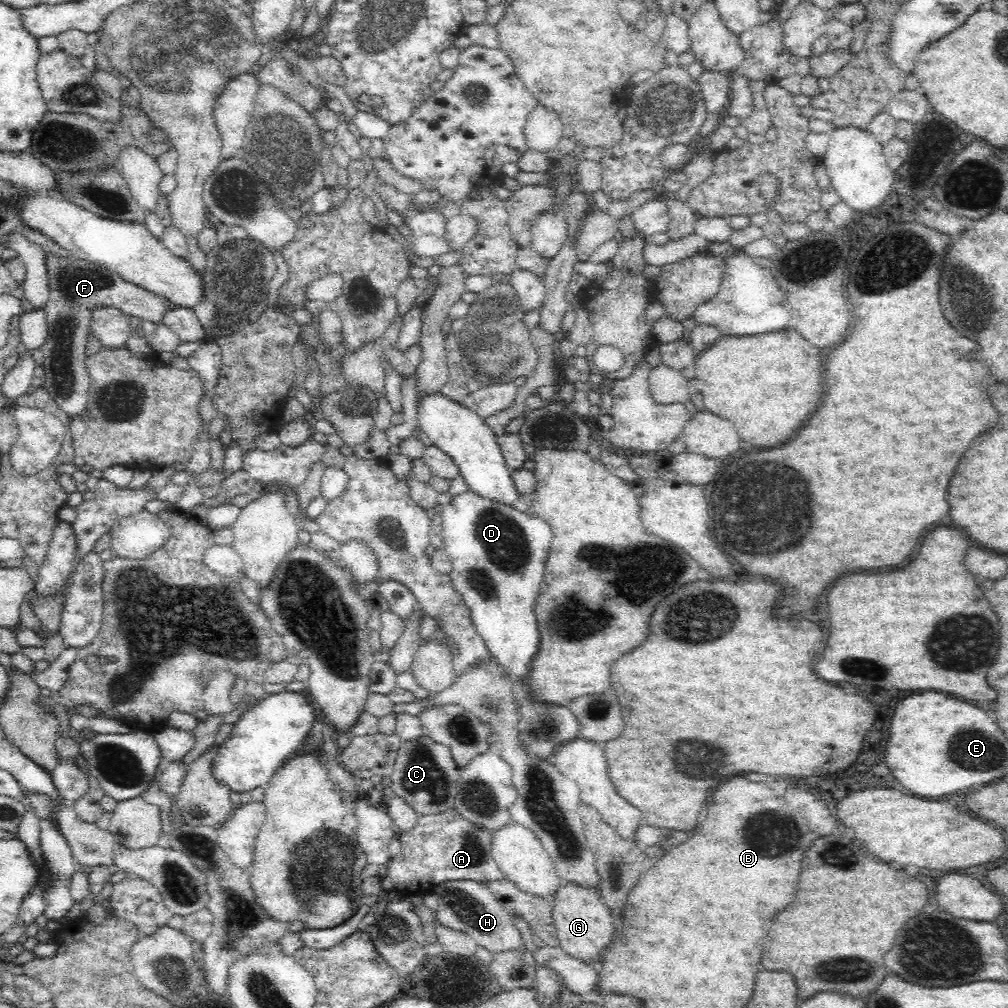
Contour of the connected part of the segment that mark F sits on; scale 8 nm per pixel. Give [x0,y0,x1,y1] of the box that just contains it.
[41,253,172,421]

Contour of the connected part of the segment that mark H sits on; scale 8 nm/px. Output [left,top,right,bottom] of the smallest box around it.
[432,881,527,954]

